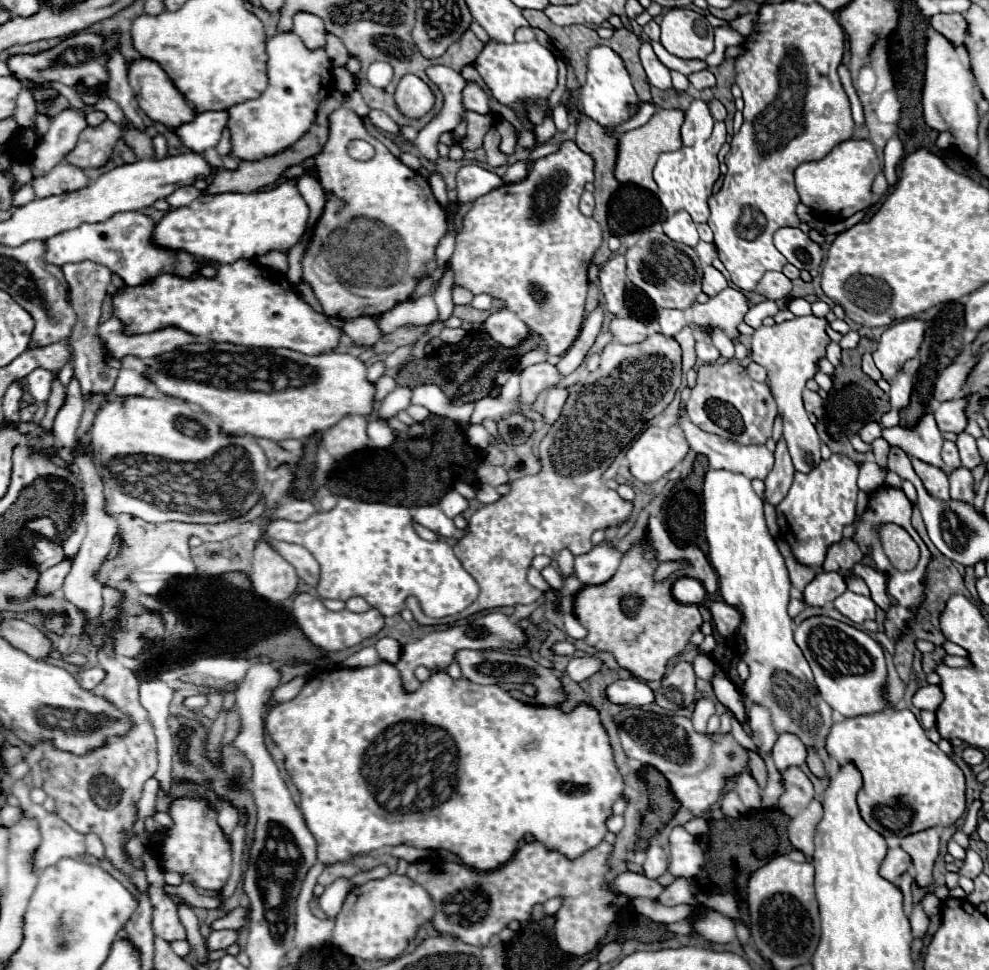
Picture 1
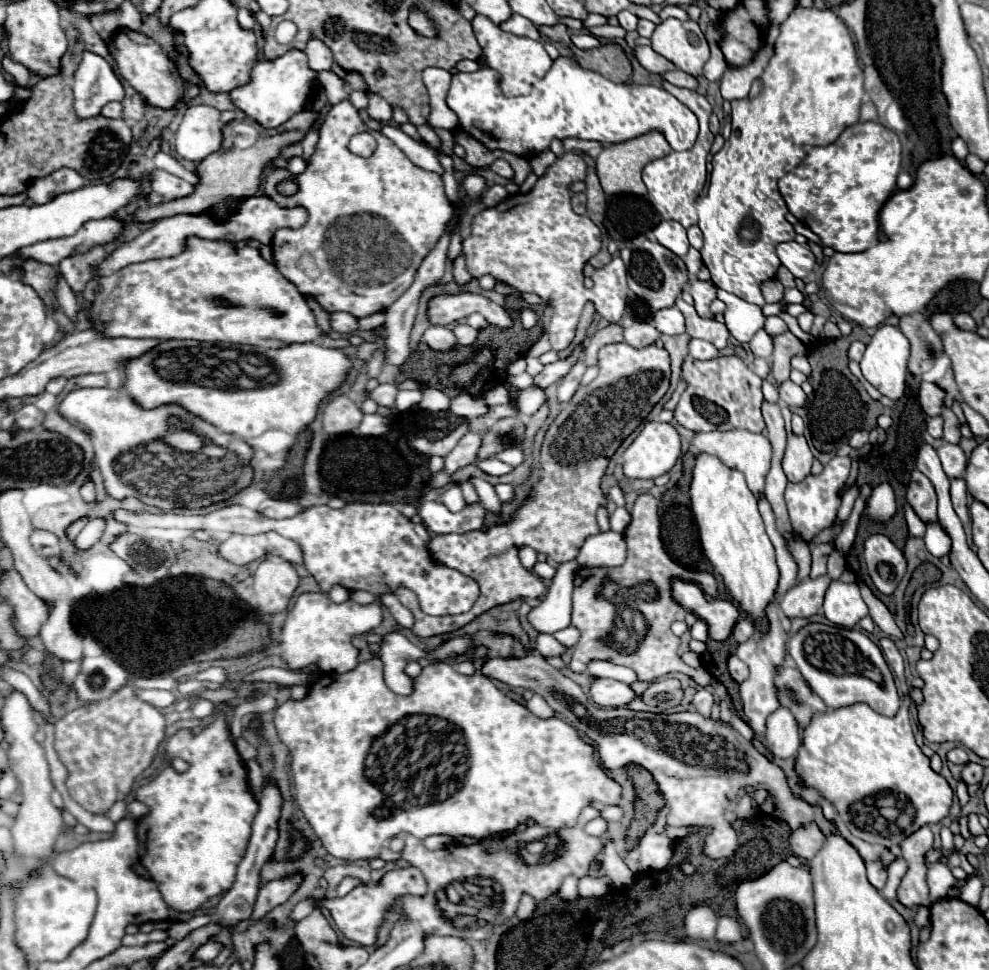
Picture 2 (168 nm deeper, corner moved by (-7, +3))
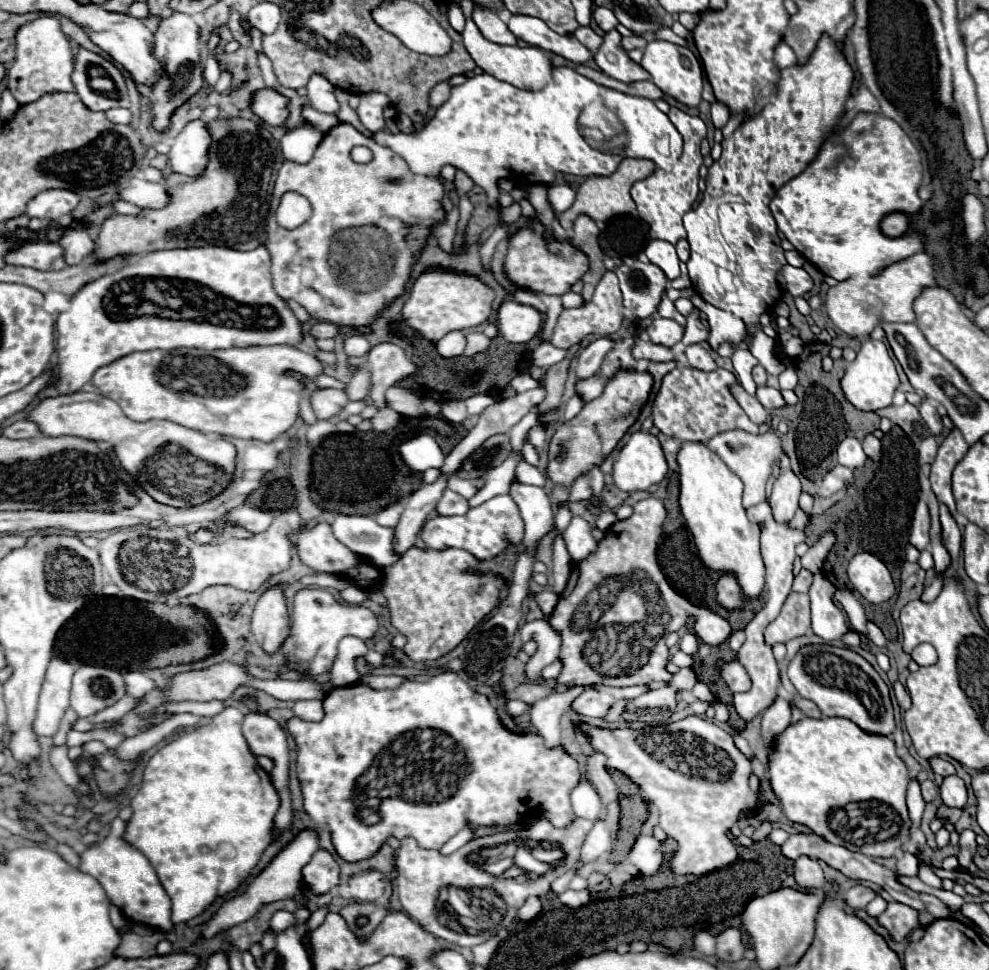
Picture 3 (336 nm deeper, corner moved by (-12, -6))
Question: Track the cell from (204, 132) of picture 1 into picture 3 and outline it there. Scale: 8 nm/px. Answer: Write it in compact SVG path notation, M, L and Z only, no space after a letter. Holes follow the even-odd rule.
M205 120L189 122L181 134L173 140L171 152L167 154L173 172L199 176L209 164L209 148L211 148L211 132Z

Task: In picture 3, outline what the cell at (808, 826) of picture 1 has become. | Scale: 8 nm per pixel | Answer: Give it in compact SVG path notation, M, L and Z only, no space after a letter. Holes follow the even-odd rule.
M799 856L795 860L795 880L803 890L811 890L811 888L821 890L825 886L825 876L819 860L811 860L809 856Z

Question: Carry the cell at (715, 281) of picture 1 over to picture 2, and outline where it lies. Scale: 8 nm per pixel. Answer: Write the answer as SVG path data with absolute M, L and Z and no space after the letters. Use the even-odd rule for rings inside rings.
M690 279L690 293L694 297L694 309L700 317L710 319L710 303L716 299L716 287L712 281L698 281L698 279Z

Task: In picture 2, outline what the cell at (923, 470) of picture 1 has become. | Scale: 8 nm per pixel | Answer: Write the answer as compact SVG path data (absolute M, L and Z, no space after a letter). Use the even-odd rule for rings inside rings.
M918 469L912 471L910 485L908 485L908 491L906 491L906 501L926 525L930 525L936 519L936 493L934 493L934 487Z

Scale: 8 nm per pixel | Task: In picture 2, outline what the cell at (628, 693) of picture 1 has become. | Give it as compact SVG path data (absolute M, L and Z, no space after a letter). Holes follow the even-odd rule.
M596 679L590 687L590 699L598 707L622 707L634 699L630 685L614 679Z

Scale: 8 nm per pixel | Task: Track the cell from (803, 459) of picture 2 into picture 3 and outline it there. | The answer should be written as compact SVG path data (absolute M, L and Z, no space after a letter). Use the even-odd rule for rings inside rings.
M787 468L777 476L773 492L769 496L775 520L789 522L799 508L799 496L801 496L801 478L791 468Z

